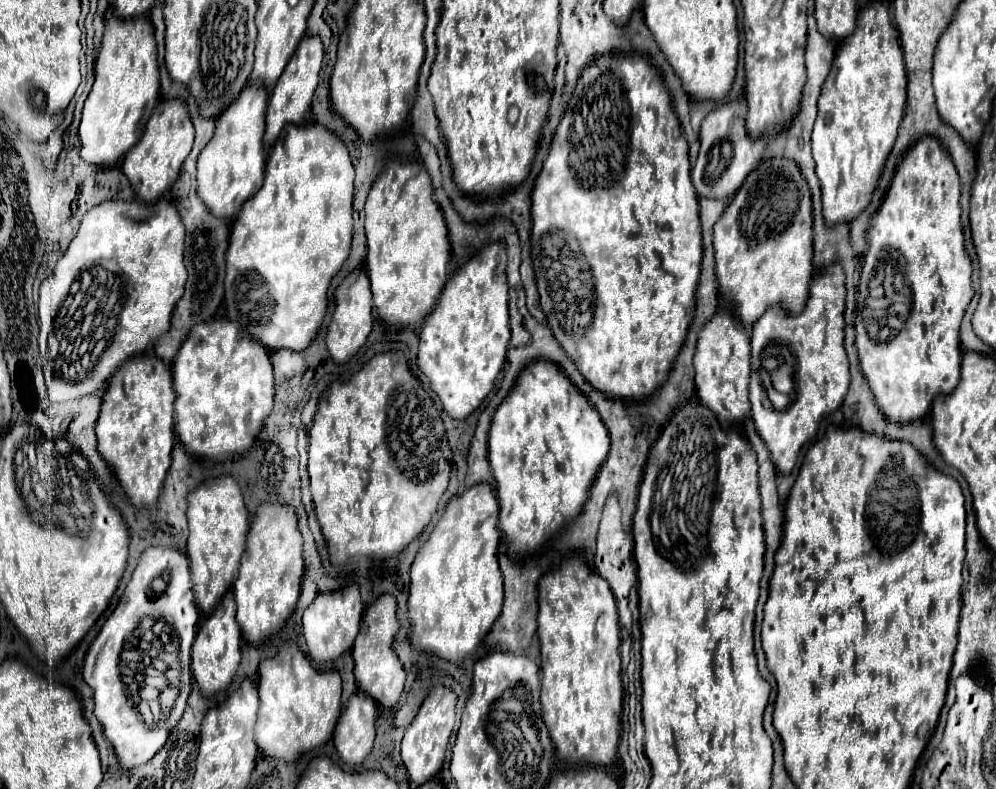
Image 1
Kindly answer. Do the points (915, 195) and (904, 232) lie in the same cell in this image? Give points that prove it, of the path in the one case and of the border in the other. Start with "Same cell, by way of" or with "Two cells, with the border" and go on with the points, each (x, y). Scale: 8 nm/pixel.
Same cell, by way of (918, 204)

